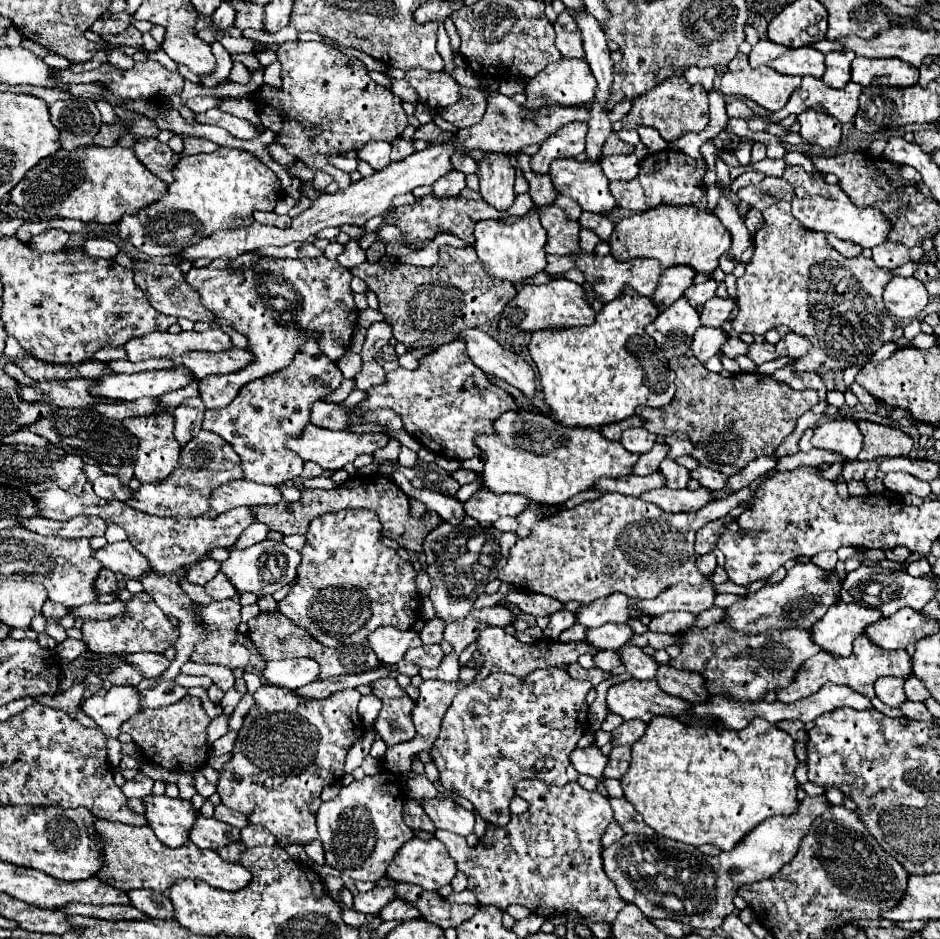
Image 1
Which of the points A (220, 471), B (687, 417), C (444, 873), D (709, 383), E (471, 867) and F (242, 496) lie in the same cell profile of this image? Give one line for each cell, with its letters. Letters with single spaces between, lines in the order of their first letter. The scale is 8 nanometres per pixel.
A
B D
C
E
F

